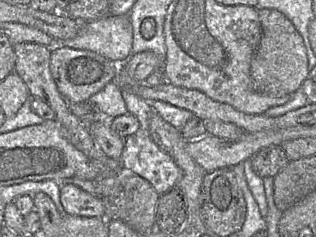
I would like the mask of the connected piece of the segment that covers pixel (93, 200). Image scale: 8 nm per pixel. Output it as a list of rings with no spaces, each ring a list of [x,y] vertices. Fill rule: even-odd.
[[[64,184],[60,187],[60,201],[69,215],[105,218],[102,198],[73,184]]]

